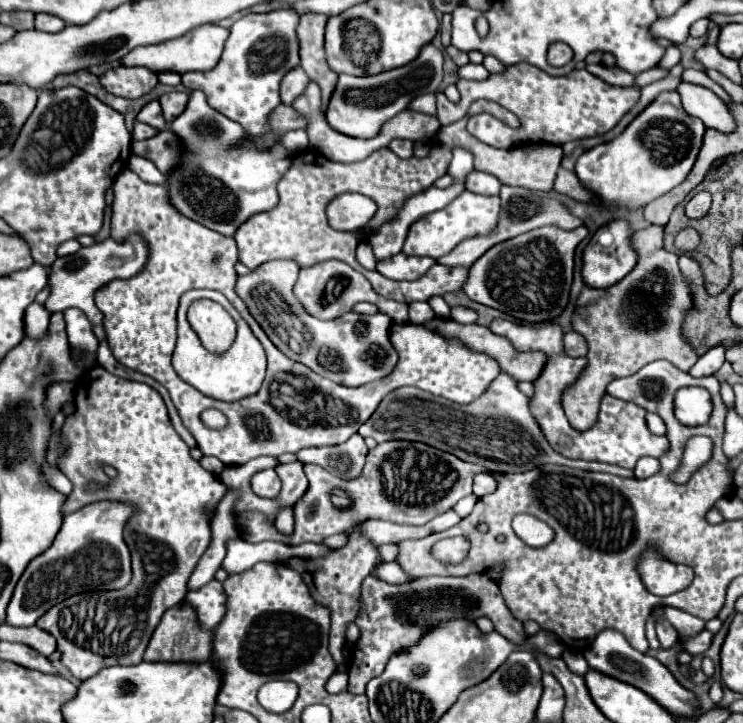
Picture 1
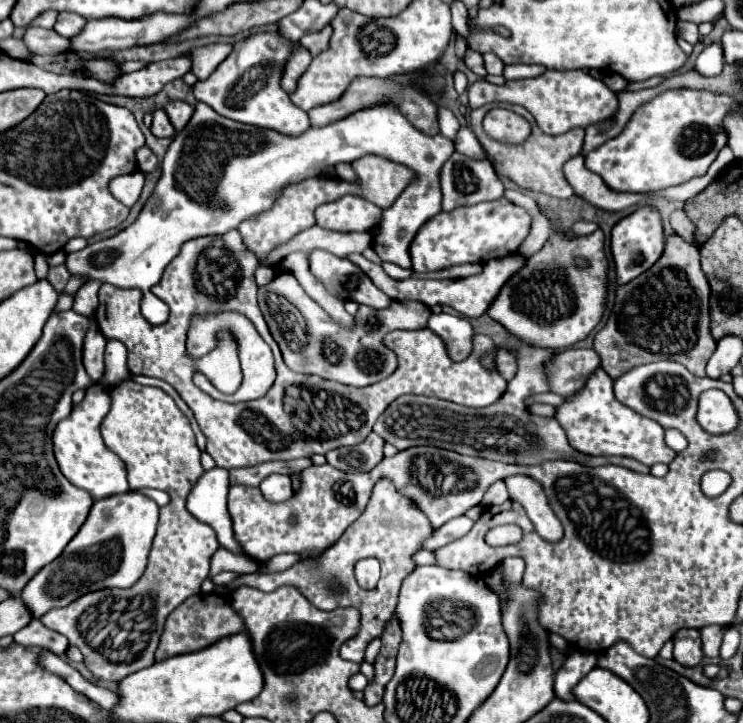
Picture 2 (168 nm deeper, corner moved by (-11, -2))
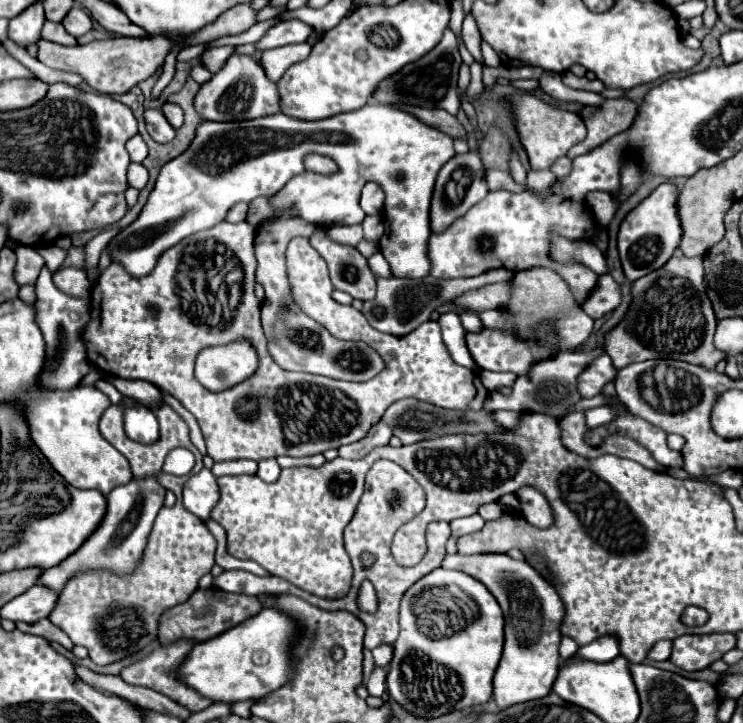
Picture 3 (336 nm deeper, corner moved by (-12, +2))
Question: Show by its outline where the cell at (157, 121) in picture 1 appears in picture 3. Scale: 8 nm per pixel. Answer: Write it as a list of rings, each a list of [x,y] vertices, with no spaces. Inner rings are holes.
[[[148,109],[144,113],[144,117],[146,117],[146,129],[154,137],[154,141],[168,143],[168,141],[174,139],[174,129],[166,121],[166,117],[164,117],[164,113],[160,109]]]

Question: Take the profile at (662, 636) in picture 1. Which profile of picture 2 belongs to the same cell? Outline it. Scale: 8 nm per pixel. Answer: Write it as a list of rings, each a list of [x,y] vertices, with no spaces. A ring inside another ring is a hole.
[[[679,629],[673,637],[673,659],[683,667],[697,667],[703,661],[703,641],[699,629]]]

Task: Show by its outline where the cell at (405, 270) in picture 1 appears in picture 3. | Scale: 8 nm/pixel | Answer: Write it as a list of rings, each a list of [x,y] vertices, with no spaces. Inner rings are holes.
[[[380,253],[372,255],[372,257],[368,259],[368,265],[370,265],[372,273],[378,275],[378,277],[392,277],[392,271],[390,271],[390,267],[388,267],[388,261],[386,261]]]

